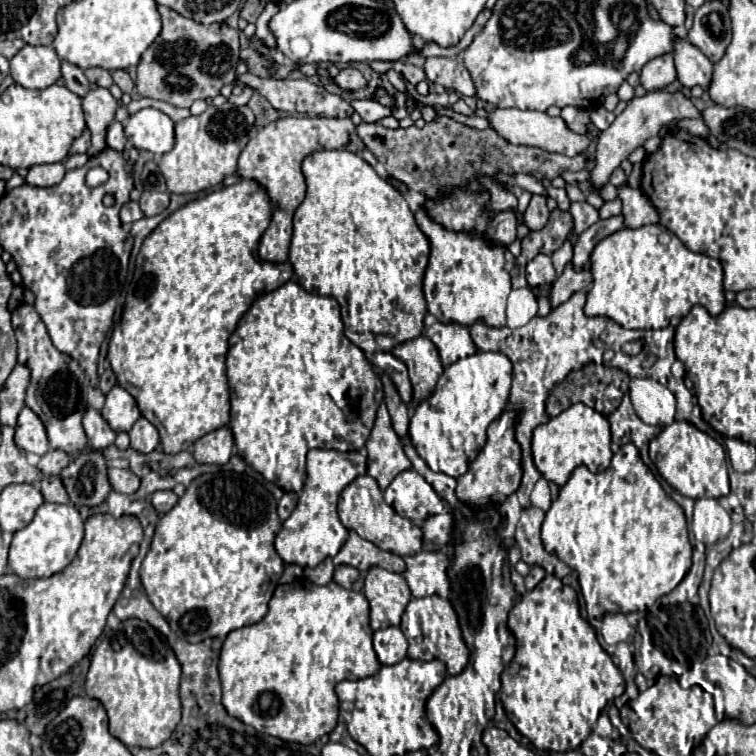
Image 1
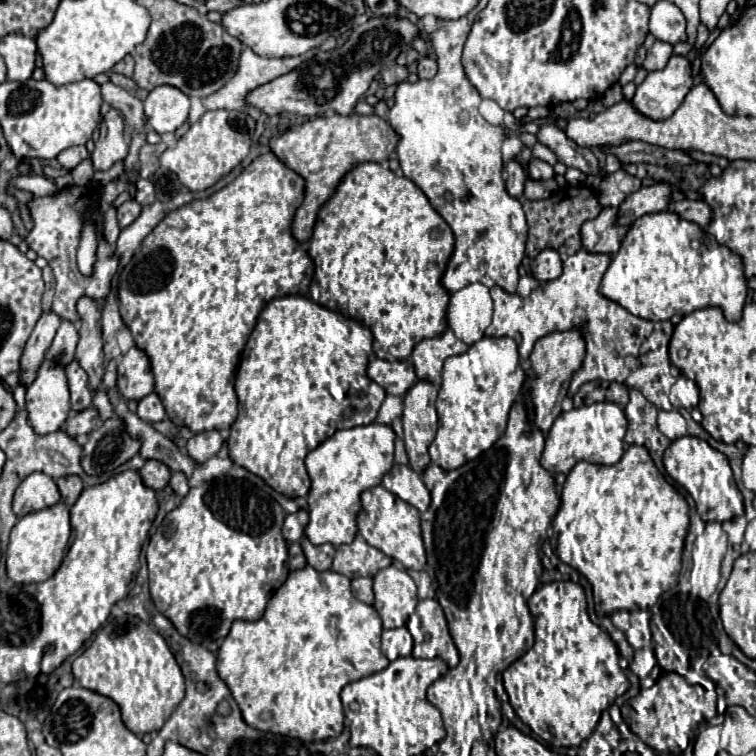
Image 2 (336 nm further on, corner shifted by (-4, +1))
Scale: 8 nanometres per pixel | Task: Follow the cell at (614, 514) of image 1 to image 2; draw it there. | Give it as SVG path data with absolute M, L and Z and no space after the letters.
M630 445L614 467L588 461L574 465L564 483L562 505L552 521L552 529L557 556L590 581L598 616L620 609L648 609L664 591L678 583L680 557L688 531L688 503L664 475L660 475L648 451L640 445Z

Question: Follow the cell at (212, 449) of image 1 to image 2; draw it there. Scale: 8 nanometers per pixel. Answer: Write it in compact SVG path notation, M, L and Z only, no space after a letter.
M204 431L204 433L196 433L194 437L190 437L186 443L186 449L194 461L206 463L210 457L214 457L220 451L222 443L224 441L218 431Z

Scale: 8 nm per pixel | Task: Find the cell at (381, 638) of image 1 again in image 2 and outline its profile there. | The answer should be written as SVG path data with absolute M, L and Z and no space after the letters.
M406 627L382 631L382 653L394 661L412 653L412 635Z

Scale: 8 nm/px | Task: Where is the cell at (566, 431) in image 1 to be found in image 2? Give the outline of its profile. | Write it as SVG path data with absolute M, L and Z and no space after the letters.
M594 403L588 407L578 407L568 413L562 413L546 437L546 447L542 453L542 465L556 473L570 473L576 461L590 461L590 463L604 463L614 465L620 461L624 453L624 435L628 429L628 421L624 409L616 403Z

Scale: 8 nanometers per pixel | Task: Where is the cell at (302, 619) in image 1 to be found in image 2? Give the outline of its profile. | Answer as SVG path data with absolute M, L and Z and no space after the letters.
M306 565L288 575L258 621L234 621L218 651L218 675L228 685L250 727L302 741L330 739L338 737L344 727L344 711L340 703L342 687L350 681L378 673L390 663L380 651L380 635L380 615L372 605L354 597L348 577L334 573L332 569L320 573Z

